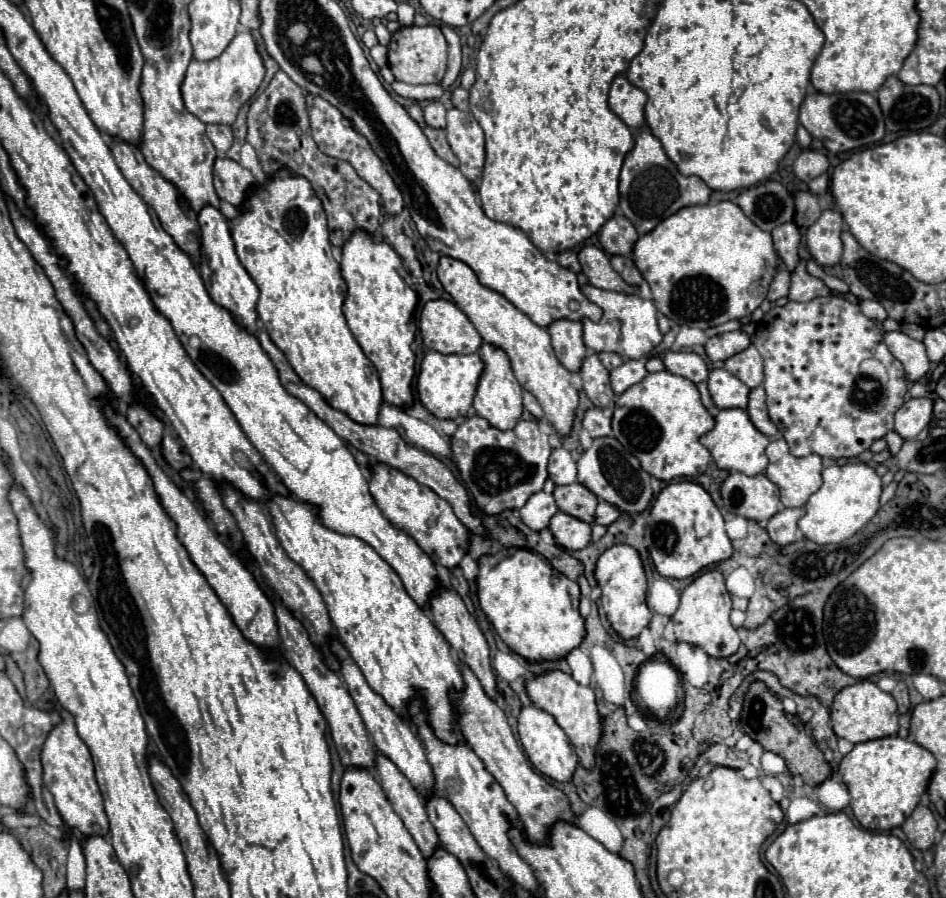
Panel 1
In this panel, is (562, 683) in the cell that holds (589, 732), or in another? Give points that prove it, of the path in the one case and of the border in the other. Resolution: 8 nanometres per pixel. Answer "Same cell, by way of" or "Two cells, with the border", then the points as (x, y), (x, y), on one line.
Same cell, by way of (578, 707)

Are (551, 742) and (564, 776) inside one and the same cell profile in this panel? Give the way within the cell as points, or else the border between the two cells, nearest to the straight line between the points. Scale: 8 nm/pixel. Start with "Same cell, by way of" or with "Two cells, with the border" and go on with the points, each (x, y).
Same cell, by way of (556, 764)

